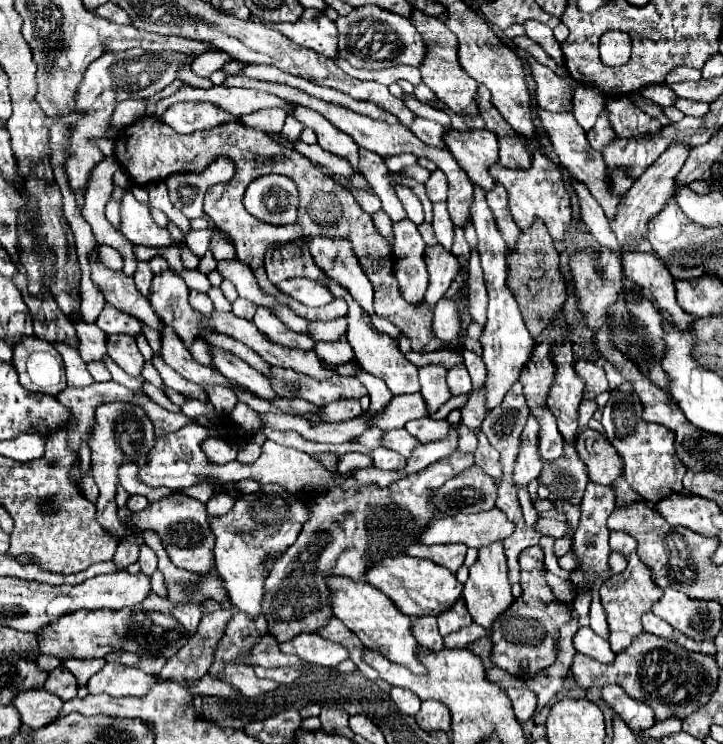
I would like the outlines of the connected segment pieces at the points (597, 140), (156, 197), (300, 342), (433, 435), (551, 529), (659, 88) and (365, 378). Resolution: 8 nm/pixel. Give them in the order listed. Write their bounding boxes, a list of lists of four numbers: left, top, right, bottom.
[[586,109,614,151],[148,181,190,235],[254,307,314,349],[404,417,450,443],[534,519,568,539],[640,83,678,107],[358,369,392,411]]

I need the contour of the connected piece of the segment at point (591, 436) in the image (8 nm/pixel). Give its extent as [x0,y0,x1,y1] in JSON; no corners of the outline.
[576,429,622,485]

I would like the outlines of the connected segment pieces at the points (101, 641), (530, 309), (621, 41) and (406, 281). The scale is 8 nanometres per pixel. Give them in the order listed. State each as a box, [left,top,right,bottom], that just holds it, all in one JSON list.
[[38,593,202,659],[506,219,566,337],[600,31,630,65],[394,219,428,303]]

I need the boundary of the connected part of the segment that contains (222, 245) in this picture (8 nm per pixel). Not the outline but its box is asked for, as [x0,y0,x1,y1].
[210,227,236,261]

